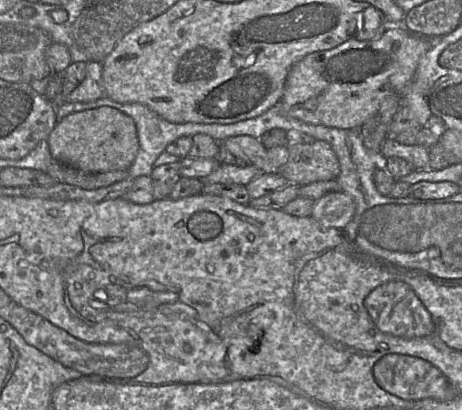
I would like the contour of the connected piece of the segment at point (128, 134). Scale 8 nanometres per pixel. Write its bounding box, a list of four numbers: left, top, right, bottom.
[47,106,139,173]

